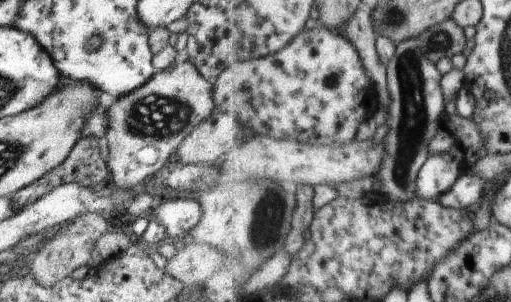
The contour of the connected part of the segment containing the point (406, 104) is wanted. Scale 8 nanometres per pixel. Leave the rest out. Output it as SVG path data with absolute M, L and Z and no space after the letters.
M408 38L397 45L397 54L392 58L389 64L389 85L390 94L392 94L392 104L385 108L383 115L387 118L387 124L390 126L390 132L385 138L386 143L386 160L384 166L377 175L377 181L380 182L382 193L390 196L396 202L410 202L418 198L418 178L424 164L432 156L432 145L440 139L442 130L443 114L446 113L446 93L442 88L442 74L438 70L436 62L432 62L422 46L419 38Z

